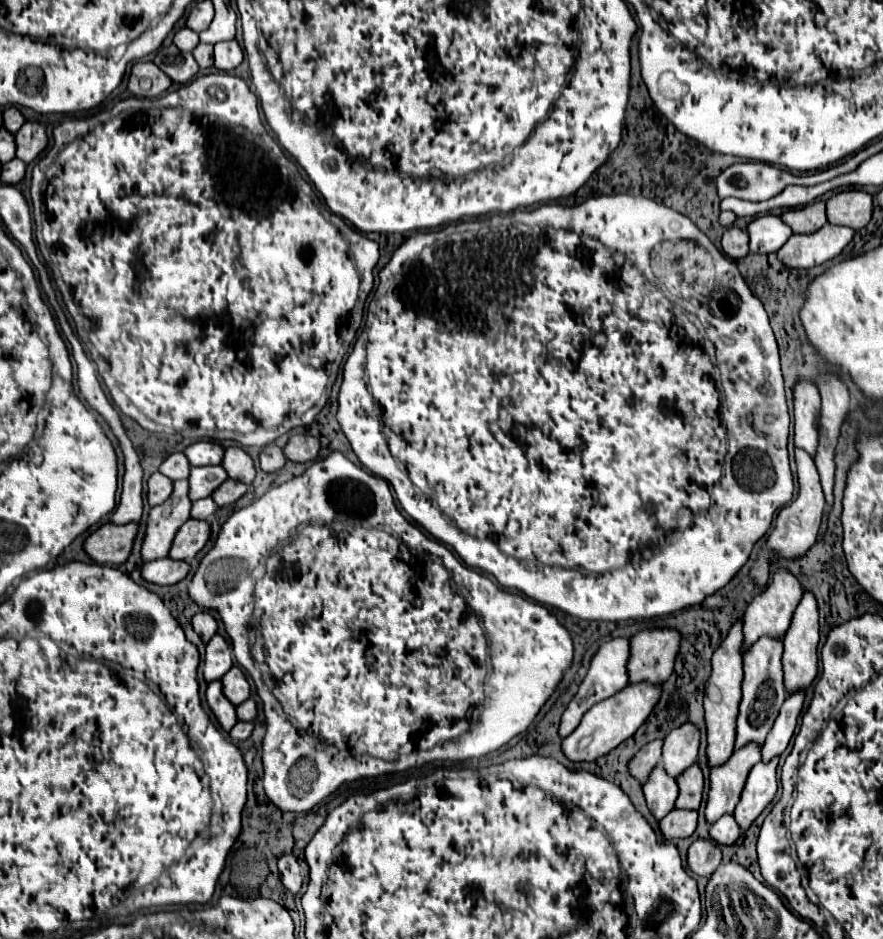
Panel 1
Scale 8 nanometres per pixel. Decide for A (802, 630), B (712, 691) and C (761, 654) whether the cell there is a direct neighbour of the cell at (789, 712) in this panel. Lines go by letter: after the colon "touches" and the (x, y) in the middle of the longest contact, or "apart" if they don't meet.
A: touches (795, 690)
B: apart
C: touches (775, 718)

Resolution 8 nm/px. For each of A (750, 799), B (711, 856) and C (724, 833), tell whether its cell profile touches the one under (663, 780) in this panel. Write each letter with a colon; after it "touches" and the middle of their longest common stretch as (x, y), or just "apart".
A: apart
B: apart
C: apart

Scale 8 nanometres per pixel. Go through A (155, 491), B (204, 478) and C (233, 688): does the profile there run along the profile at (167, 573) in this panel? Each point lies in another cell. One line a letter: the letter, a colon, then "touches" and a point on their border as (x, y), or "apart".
A: apart
B: apart
C: apart

